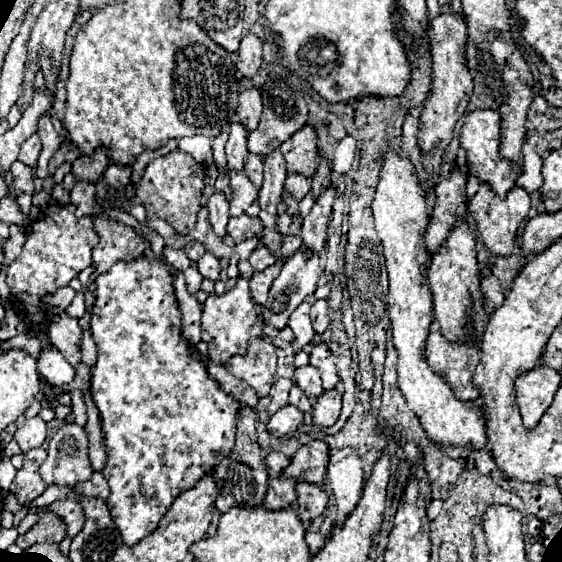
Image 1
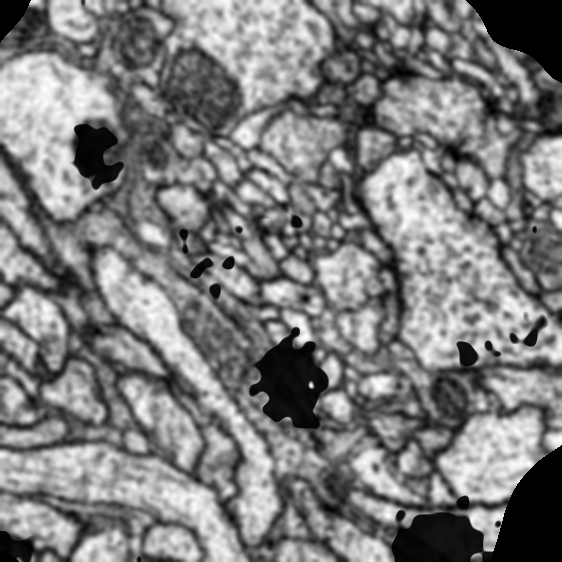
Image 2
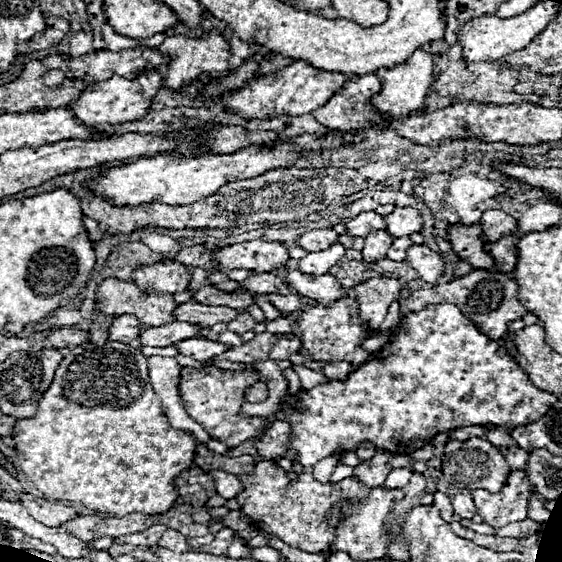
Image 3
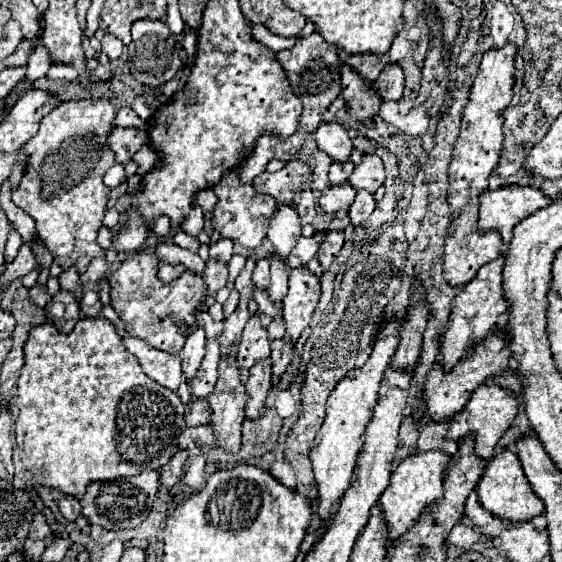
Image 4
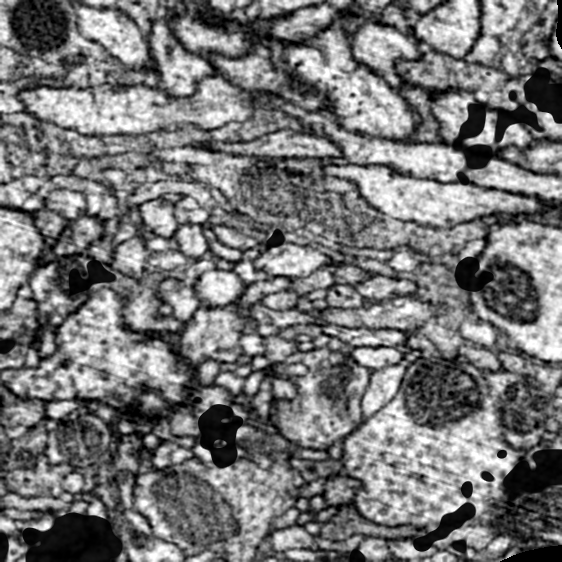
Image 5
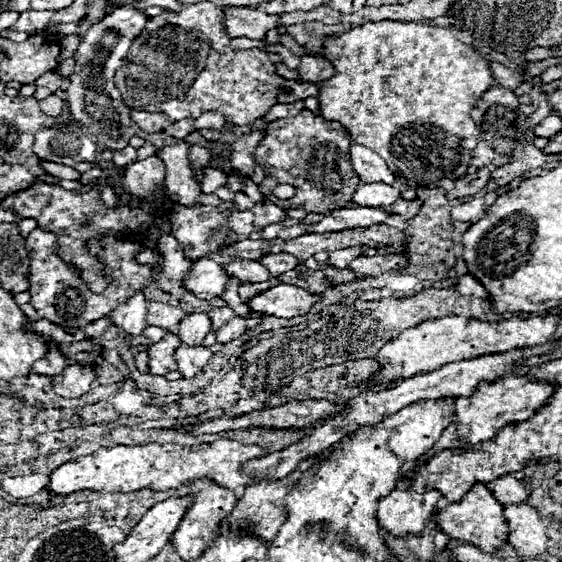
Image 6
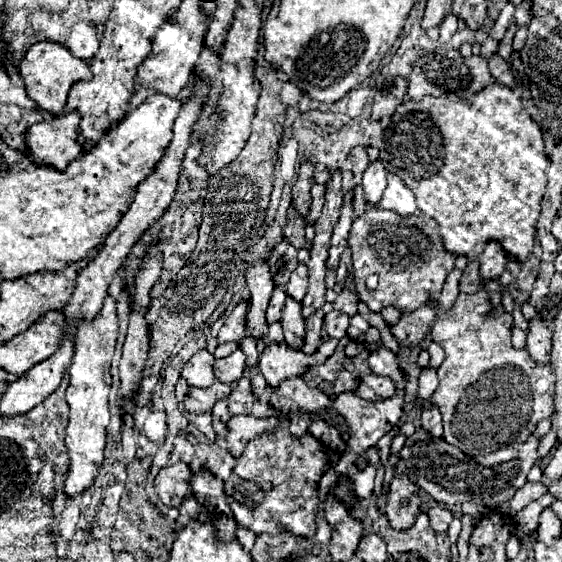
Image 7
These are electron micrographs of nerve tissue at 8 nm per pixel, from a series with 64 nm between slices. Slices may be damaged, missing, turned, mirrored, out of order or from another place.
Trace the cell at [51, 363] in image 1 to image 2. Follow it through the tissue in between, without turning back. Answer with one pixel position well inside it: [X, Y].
[498, 192]

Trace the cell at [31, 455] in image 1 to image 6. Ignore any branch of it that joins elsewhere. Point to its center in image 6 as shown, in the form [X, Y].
[11, 122]

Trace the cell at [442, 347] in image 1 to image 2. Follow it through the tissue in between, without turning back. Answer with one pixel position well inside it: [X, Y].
[220, 458]

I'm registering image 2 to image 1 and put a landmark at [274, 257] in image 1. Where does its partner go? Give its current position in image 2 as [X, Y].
[269, 260]

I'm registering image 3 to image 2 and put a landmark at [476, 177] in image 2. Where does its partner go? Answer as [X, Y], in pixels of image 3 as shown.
[366, 485]

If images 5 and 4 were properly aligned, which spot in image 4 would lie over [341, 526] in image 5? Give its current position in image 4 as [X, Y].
[30, 303]

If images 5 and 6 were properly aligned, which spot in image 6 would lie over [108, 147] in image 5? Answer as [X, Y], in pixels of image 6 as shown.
[122, 432]

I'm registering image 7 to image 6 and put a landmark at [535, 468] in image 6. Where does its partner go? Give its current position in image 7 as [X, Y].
[107, 17]

